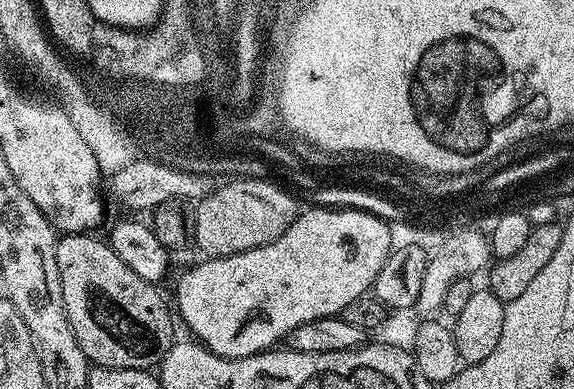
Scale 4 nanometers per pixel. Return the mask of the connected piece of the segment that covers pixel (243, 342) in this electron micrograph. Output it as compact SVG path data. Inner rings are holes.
M311 206L306 212L304 209L275 242L239 254L205 258L202 264L187 269L177 280L176 315L180 323L182 320L197 335L194 337L200 343L225 360L268 352L280 345L295 326L303 326L303 322L315 318L338 315L348 303L364 297L372 289L391 251L389 228L385 220L368 210Z

